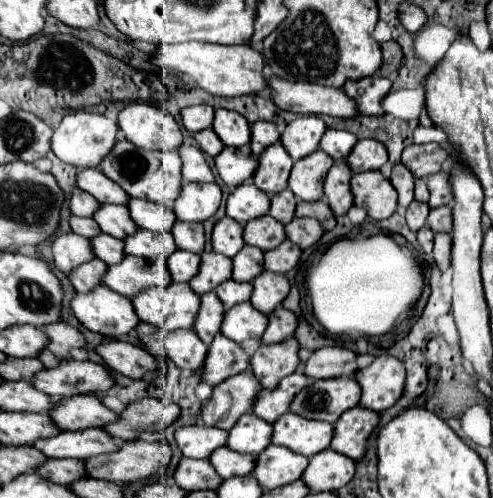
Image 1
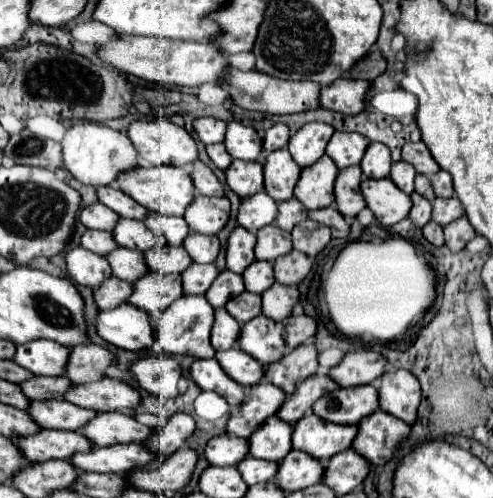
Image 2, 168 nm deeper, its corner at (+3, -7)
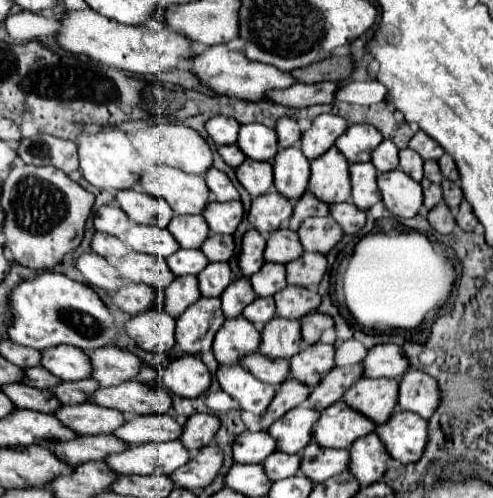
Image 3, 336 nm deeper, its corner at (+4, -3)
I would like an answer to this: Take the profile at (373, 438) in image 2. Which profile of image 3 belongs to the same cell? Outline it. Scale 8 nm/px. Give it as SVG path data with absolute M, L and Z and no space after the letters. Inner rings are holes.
M395 411L385 425L377 425L389 455L401 463L415 463L421 459L429 433L429 423L411 411Z

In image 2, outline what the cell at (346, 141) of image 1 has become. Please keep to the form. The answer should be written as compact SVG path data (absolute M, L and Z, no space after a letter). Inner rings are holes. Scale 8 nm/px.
M334 133L326 145L326 155L336 163L338 169L358 165L364 151L368 147L368 139L354 133Z

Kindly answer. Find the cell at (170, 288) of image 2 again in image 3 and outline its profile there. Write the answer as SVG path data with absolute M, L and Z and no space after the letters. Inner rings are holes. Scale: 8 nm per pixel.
M183 275L183 277L177 277L165 289L165 307L163 307L163 311L177 319L187 307L191 307L199 299L201 299L201 291L199 291L197 277Z

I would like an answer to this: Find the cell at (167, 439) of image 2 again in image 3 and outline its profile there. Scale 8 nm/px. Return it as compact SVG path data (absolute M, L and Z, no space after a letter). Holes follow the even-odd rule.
M195 413L185 423L181 443L185 443L185 447L189 447L193 453L197 453L201 447L211 445L215 441L219 427L221 427L221 421L219 421L217 415Z

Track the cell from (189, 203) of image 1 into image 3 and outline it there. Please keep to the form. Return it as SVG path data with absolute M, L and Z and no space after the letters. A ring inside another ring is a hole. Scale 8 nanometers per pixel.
M229 201L229 203L209 203L205 213L205 221L209 223L211 233L227 233L233 235L243 219L243 203Z

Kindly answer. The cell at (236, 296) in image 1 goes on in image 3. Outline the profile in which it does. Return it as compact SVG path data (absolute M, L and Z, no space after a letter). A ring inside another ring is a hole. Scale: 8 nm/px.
M257 297L255 303L251 303L251 305L243 311L243 317L249 319L251 323L255 323L257 329L263 329L263 325L269 323L269 319L273 319L275 315L277 315L277 311L275 311L275 301L273 301L273 297L265 297L265 299Z

